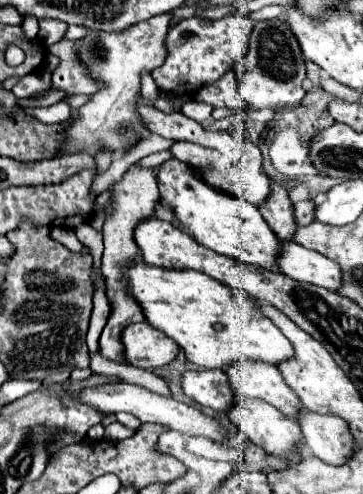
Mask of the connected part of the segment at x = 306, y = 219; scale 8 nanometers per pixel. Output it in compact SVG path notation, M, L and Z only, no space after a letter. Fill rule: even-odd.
M303 200L293 206L297 226L307 226L313 220L313 208L315 208L315 204L311 200Z

